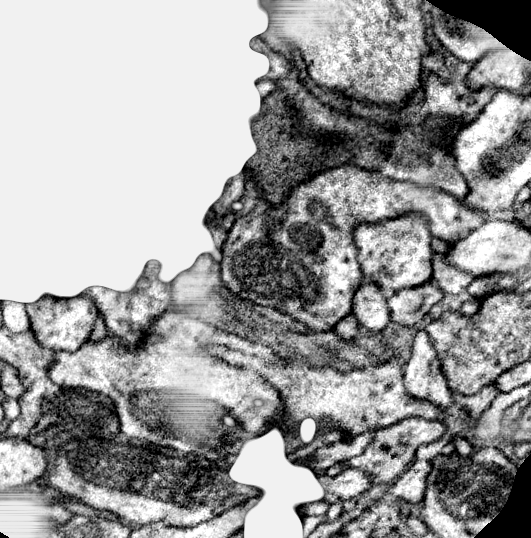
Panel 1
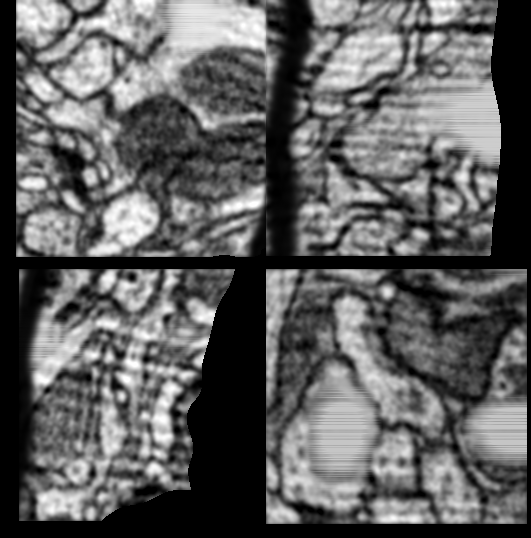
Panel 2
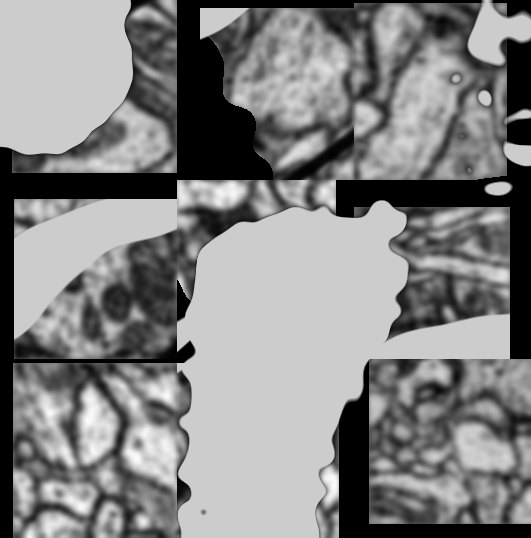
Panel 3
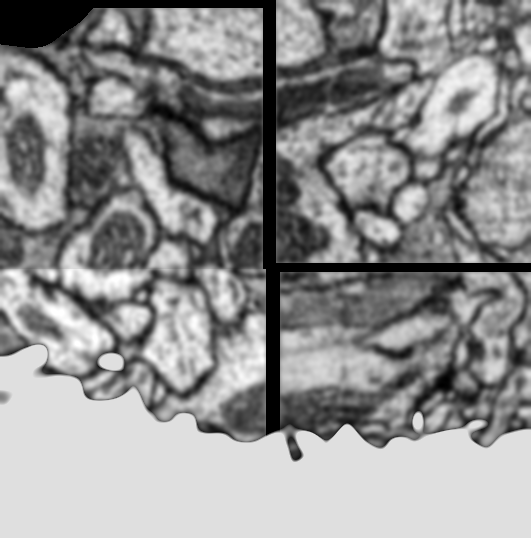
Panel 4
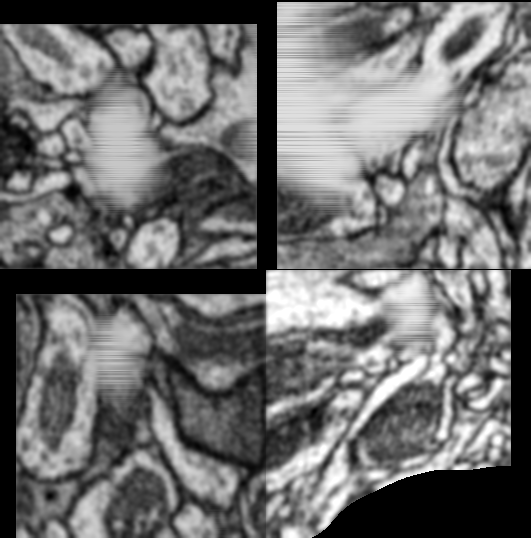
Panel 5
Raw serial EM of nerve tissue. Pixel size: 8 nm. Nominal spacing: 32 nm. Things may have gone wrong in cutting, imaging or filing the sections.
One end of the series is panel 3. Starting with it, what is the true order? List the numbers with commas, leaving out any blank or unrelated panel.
3, 1, 2, 4, 5

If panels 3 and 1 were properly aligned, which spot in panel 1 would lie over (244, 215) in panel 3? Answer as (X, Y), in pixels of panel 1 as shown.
(449, 148)

